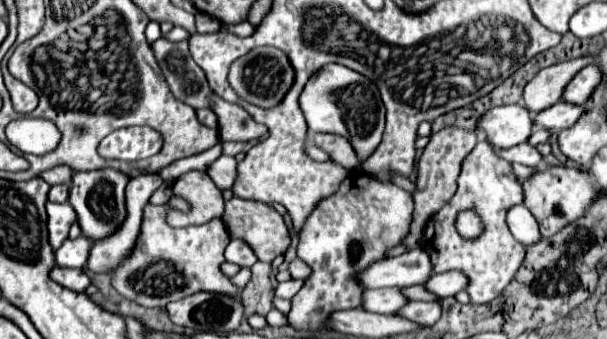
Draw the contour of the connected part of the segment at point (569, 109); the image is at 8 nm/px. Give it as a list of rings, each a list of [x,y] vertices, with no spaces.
[[[558,102],[550,108],[546,108],[546,112],[538,112],[534,116],[534,124],[542,126],[550,132],[560,132],[564,128],[570,128],[582,114],[582,106],[576,104],[566,104],[566,102]]]

